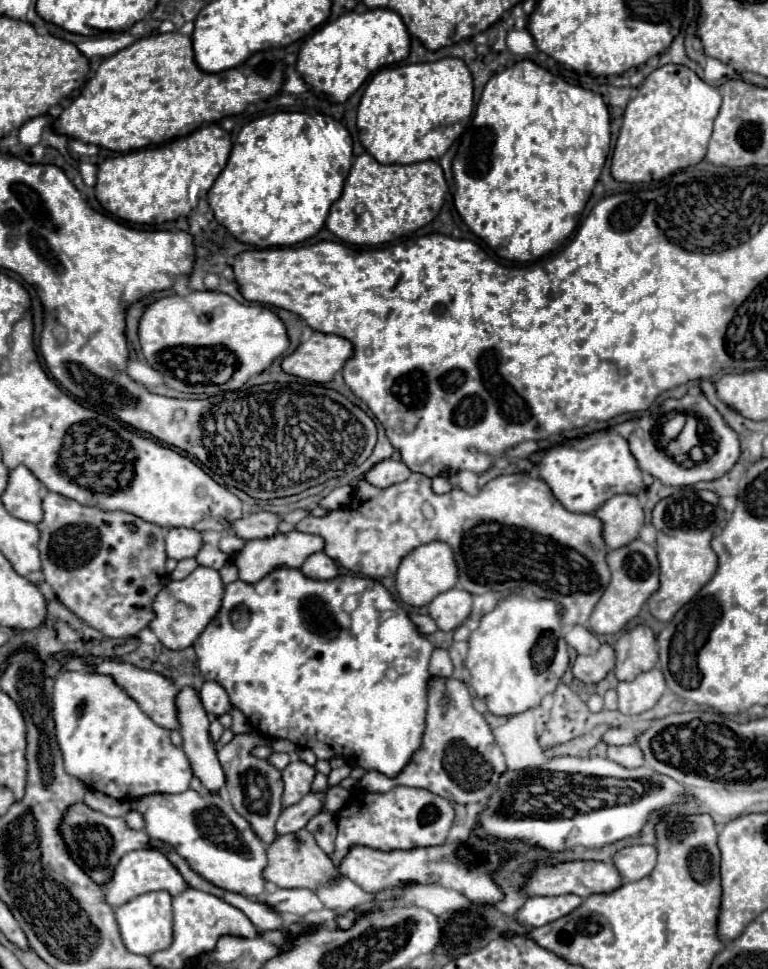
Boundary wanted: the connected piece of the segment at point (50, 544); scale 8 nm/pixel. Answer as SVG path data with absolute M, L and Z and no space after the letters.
M52 491L44 495L42 509L44 517L38 523L38 551L42 559L44 579L54 587L58 601L64 603L80 621L84 621L86 625L90 625L106 637L136 637L136 633L148 627L148 623L152 621L152 599L168 581L164 551L166 529L148 521L140 521L140 517L132 517L132 513L86 507Z

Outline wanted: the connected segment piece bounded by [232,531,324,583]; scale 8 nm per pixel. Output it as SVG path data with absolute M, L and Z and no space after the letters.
M288 531L288 533L274 533L266 539L252 539L246 541L246 545L232 557L232 563L238 567L238 577L246 583L260 581L266 573L278 569L278 567L294 567L300 569L300 565L306 561L308 555L322 551L324 539L320 535L312 533L300 533L300 531Z

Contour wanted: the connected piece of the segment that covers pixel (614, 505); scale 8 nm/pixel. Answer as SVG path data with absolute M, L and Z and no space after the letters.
M634 495L610 497L594 515L604 525L602 539L610 551L636 539L640 527L644 525L644 513Z

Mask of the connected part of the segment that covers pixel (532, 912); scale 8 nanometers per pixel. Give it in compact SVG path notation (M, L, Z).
M578 895L558 897L528 897L526 903L516 911L516 923L524 927L542 927L574 911L582 899Z

